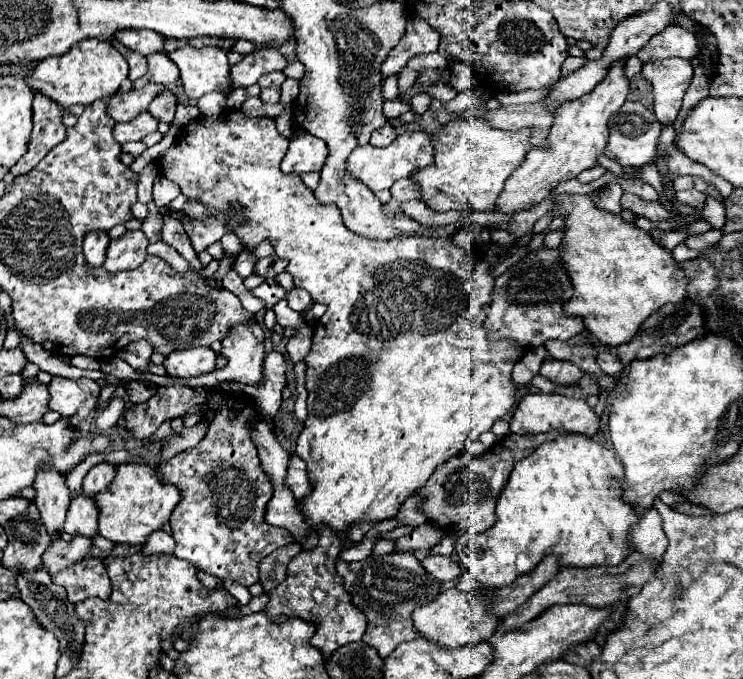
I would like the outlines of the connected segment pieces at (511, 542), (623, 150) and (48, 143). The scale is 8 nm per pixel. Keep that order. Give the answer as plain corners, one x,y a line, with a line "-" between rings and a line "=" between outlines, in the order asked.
562,434
554,442
542,444
514,466
510,480
498,498
496,524
482,534
460,534
456,540
456,554
460,556
460,562
470,570
468,574
472,574
472,578
486,588
508,586
518,576
532,571
548,554
558,556
562,568
620,564
626,554
630,554
628,530
638,522
634,506
628,506
628,502
620,498
622,470
624,468
614,452
586,436
=
626,100
624,106
620,106
620,110
612,114
612,118
608,120
608,130
610,130
610,138
604,148
604,154
608,158
616,160
620,166
644,166
654,162
662,124
646,106
642,106
640,102
=
36,92
32,110
34,110
32,140
30,140
28,152
10,170
14,176
28,174
44,158
44,154
48,154
48,150
52,150
56,144
60,144
66,138
66,126
62,124
64,110
60,110
60,106
56,106
56,102
52,102
50,98
44,98
44,94

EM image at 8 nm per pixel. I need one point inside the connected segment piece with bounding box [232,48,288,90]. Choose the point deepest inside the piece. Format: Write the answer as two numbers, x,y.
245,73

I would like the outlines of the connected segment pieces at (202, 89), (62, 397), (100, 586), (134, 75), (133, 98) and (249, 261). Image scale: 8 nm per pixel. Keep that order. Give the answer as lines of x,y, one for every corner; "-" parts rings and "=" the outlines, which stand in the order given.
178,48
168,54
178,66
184,94
198,100
208,92
230,92
230,64
220,48
=
54,376
48,386
48,392
50,392
48,404
50,410
68,418
70,426
78,426
80,420
84,420
90,412
96,410
100,386
90,378
68,380
=
100,558
80,560
68,566
68,570
60,570
58,574
54,574
52,580
58,586
66,588
66,598
72,604
92,596
104,600
104,598
110,598
110,592
112,592
110,578
=
114,42
114,46
122,52
122,56
126,58
126,62
130,64
130,74
128,74
128,80
130,80
130,82
134,82
134,80
138,80
140,76
146,74
148,64
146,64
146,58
144,58
142,54
136,54
136,52
124,48
120,42
=
148,84
144,88
132,88
132,90
122,90
116,92
108,100
108,112
116,122
130,122
134,120
142,110
148,108
152,98
162,92
164,86
160,84
=
244,248
244,250
240,252
240,256
238,256
238,260
236,260
234,270
236,270
242,278
248,278
248,276
254,272
254,262
256,262
256,258
250,256
250,252

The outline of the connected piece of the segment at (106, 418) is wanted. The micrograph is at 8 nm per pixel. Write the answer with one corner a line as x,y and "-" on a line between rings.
113,398
96,418
96,426
100,433
108,431
125,412
125,402
121,398

